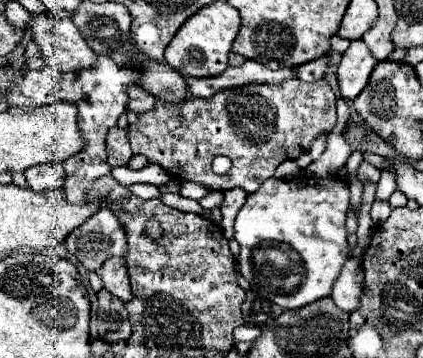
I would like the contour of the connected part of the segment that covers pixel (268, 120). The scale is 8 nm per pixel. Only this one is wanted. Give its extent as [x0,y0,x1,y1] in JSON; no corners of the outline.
[129,78,337,194]

